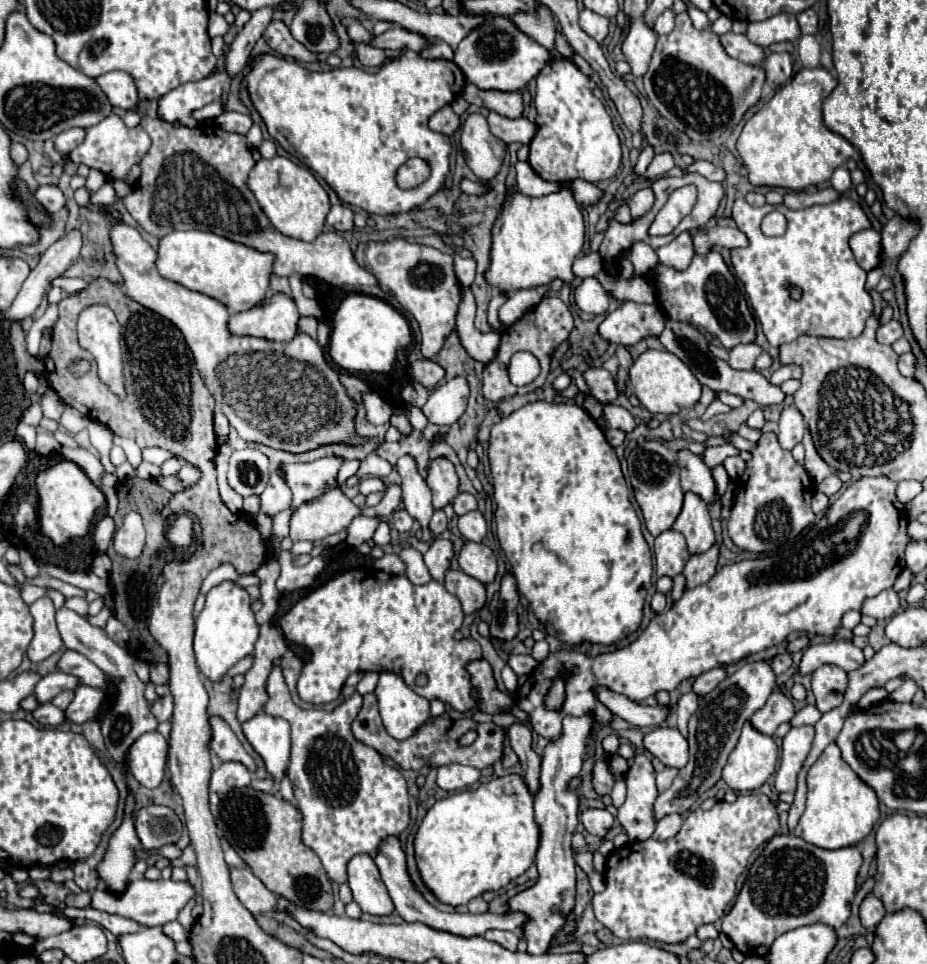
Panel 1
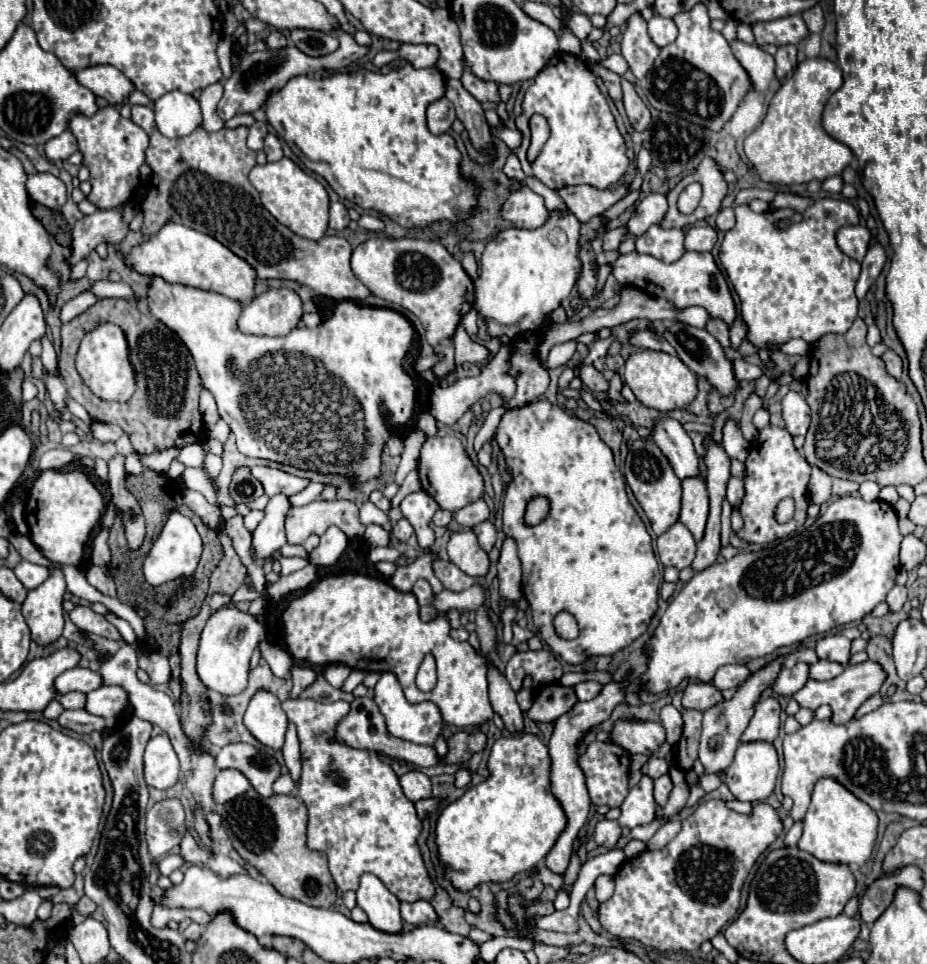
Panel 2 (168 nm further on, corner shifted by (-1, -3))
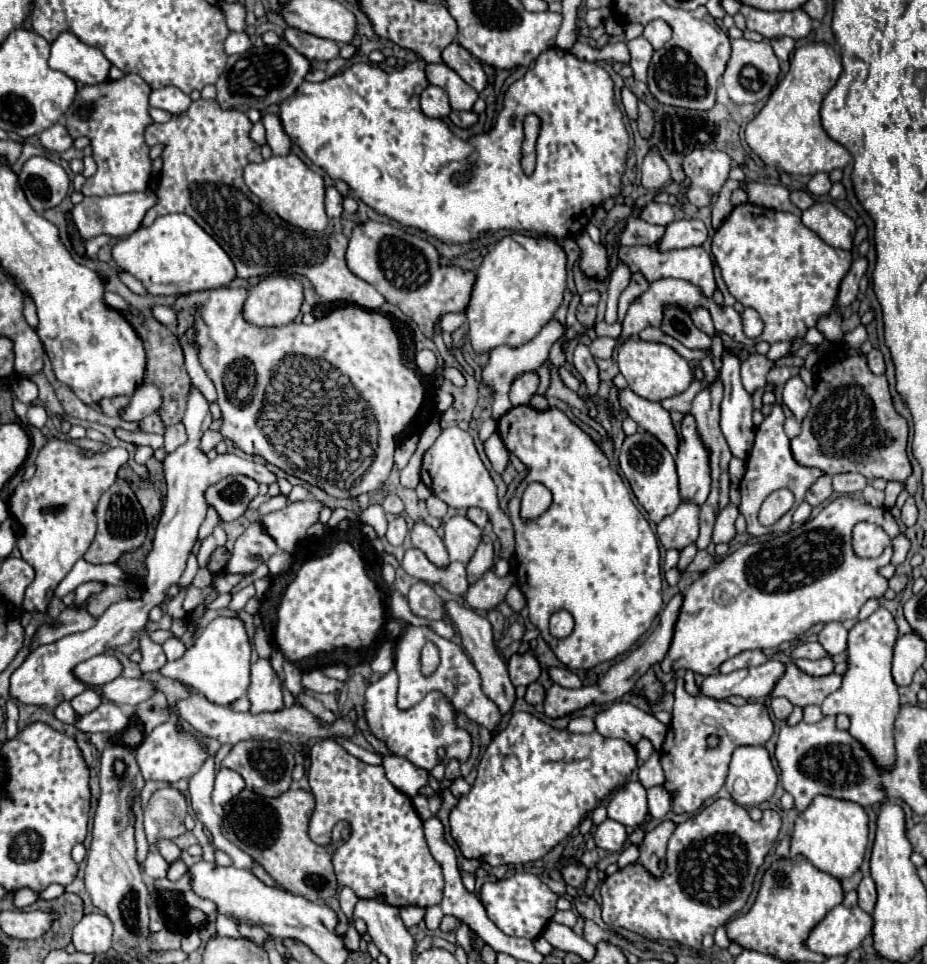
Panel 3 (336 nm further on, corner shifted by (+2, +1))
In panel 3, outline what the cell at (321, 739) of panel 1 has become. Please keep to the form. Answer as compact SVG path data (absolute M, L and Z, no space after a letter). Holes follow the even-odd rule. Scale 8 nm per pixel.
M317 742L311 748L309 754L311 766L307 770L311 792L315 796L315 812L311 816L309 824L309 836L315 844L329 844L331 842L331 830L339 820L351 822L351 838L339 846L333 854L333 866L335 874L341 886L349 886L359 898L383 898L391 906L421 906L429 908L433 904L439 904L443 898L443 872L439 862L429 852L425 834L423 834L423 822L411 802L409 796L399 792L387 778L383 766L369 766L357 760L355 756L347 754L339 744L335 742Z

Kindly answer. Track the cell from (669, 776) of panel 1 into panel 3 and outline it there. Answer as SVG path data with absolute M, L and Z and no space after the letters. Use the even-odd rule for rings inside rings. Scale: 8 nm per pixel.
M663 786L649 788L649 790L647 790L647 800L649 800L649 816L655 818L655 820L665 818L665 814L667 814L669 808L671 808L671 798L669 798L669 794L665 792L665 788L663 788Z

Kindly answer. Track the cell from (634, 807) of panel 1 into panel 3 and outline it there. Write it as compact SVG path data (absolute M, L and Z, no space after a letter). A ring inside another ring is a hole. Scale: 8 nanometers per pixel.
M627 782L607 804L607 818L623 826L639 826L647 816L647 792L639 782Z

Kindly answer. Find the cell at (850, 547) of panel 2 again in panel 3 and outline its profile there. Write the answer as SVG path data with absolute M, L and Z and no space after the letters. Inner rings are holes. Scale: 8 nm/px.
M839 496L829 502L815 518L807 520L797 530L791 530L783 536L777 536L763 544L745 544L735 550L731 556L725 556L719 566L707 570L697 582L693 582L683 592L683 608L679 620L675 624L675 634L667 656L661 662L663 672L671 670L693 670L697 674L709 676L717 670L725 660L733 658L745 650L765 650L777 648L783 642L793 642L799 634L807 632L815 624L827 624L833 620L857 618L859 608L873 596L883 596L887 590L887 580L879 574L879 568L889 564L893 546L885 548L885 552L877 558L857 558L851 548L851 528L857 522L873 522L895 538L899 528L885 508L873 508L857 498Z

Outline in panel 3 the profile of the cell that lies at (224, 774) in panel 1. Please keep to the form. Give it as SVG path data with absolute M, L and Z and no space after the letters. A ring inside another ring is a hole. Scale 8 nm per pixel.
M221 768L215 776L215 790L213 790L213 804L225 806L233 796L237 796L241 790L245 788L245 780L241 778L241 774L229 770L229 768Z

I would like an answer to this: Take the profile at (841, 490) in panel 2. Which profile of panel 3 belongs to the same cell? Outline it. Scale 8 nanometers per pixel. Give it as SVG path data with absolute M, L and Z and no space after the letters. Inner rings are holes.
M845 472L833 476L833 490L837 494L853 494L867 486L867 478L859 472Z

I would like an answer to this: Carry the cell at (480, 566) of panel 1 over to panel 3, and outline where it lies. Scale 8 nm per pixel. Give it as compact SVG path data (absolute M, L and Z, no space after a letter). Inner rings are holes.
M455 514L445 522L445 546L451 562L467 564L481 542L481 528L477 528L465 514Z

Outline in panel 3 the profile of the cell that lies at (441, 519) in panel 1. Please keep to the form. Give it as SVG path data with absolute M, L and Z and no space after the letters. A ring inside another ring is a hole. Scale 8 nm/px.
M435 494L427 498L427 510L431 516L435 518L443 518L447 514L447 504L443 500L439 500Z

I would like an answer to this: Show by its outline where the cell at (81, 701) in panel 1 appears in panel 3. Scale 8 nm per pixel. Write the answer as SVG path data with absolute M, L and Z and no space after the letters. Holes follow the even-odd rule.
M119 676L113 682L107 682L101 686L103 698L109 702L115 702L119 706L137 706L143 700L151 698L155 694L155 684L151 680L135 680L135 678L125 678Z

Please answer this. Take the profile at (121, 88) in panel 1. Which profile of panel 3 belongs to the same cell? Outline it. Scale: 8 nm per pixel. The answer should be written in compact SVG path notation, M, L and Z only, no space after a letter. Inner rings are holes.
M61 32L53 40L49 66L81 84L101 84L109 78L109 60L103 52L83 44L71 32Z

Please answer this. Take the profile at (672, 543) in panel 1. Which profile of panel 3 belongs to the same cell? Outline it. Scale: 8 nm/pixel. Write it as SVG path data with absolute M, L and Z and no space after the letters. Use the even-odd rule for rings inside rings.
M683 500L673 514L665 516L657 524L657 536L667 550L683 550L695 542L699 536L699 506L691 500Z

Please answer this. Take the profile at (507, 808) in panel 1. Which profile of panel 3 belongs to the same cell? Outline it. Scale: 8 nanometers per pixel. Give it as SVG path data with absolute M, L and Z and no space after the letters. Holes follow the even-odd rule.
M515 712L507 728L485 750L471 792L451 810L451 834L467 858L485 860L491 866L539 860L563 842L605 796L623 786L635 768L637 752L621 738L605 738L599 732L571 734L551 728L529 712Z

